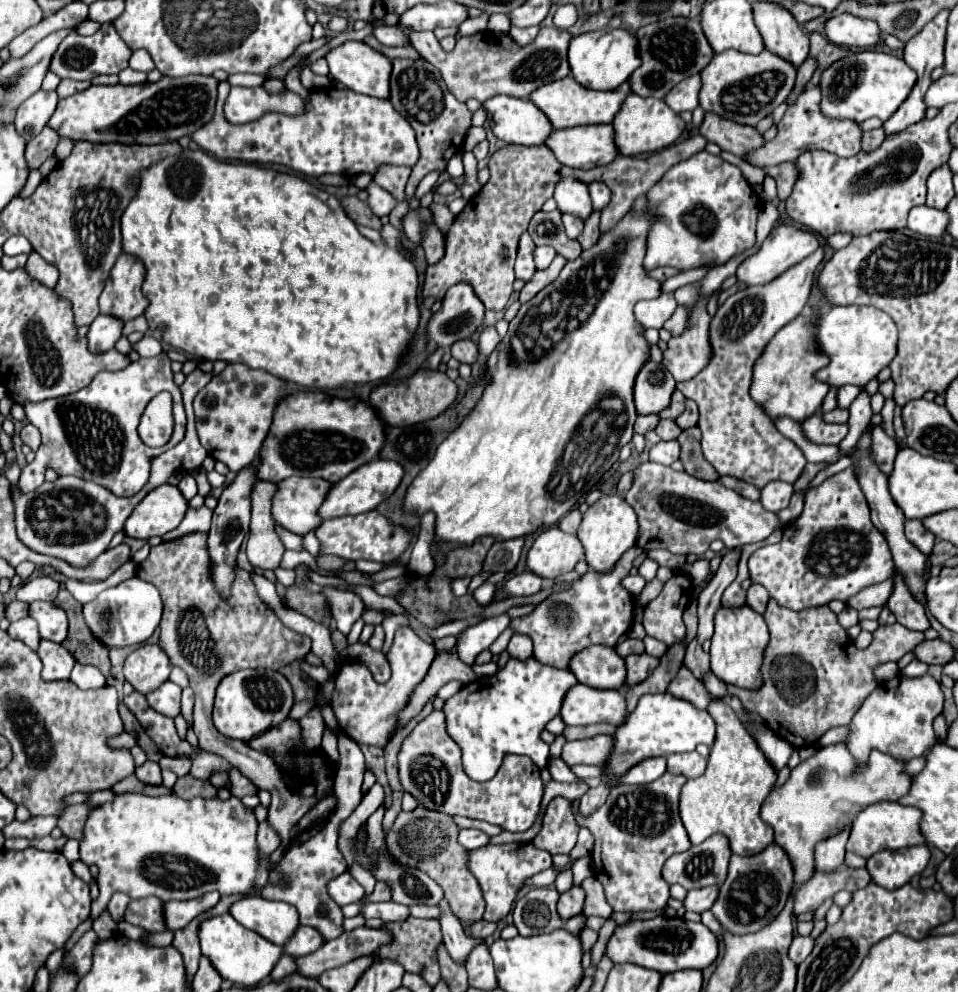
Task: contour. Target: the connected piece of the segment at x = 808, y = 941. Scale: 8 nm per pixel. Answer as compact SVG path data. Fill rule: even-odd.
M796 935L794 941L792 941L792 945L790 945L788 955L790 955L790 959L792 959L796 965L800 965L800 963L810 955L812 947L814 947L814 939L812 939L812 937L800 937L800 935Z

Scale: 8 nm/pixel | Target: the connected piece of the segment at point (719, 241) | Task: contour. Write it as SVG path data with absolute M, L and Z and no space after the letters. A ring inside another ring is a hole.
M700 151L686 161L676 163L646 193L650 231L646 239L644 269L680 267L694 269L702 265L722 265L730 257L744 253L756 241L756 217L760 203L742 171L720 155Z

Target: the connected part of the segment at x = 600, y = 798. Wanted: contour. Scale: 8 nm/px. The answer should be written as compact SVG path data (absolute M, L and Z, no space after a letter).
M602 781L596 789L590 789L582 799L580 799L580 805L578 805L578 811L582 817L590 817L608 797L608 787L606 787L606 781Z

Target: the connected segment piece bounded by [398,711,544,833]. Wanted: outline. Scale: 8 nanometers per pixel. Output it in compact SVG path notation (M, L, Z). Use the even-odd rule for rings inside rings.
M432 711L402 741L398 753L398 775L404 791L416 797L426 809L484 819L514 833L528 831L534 825L544 793L540 769L524 755L506 755L494 779L486 783L472 781L462 767L460 747L446 731L446 715L442 711Z

